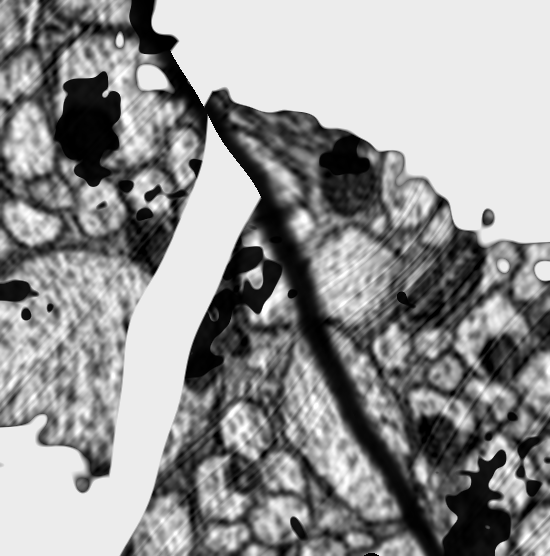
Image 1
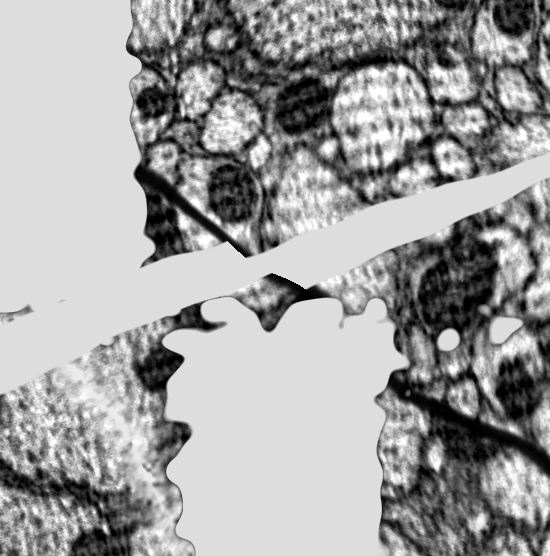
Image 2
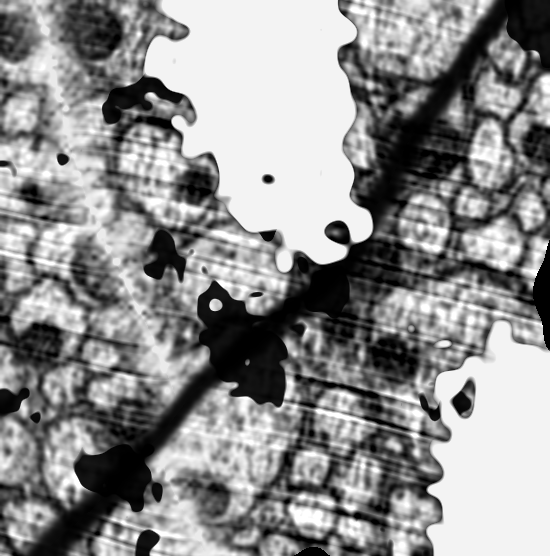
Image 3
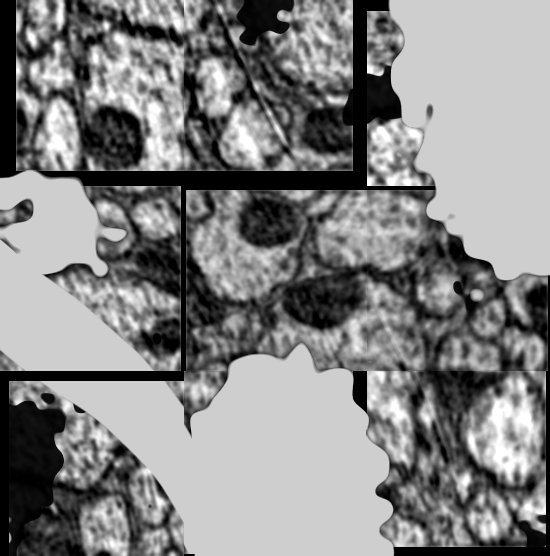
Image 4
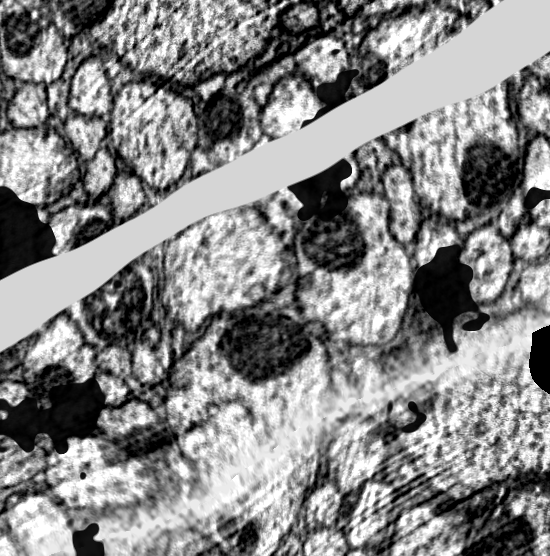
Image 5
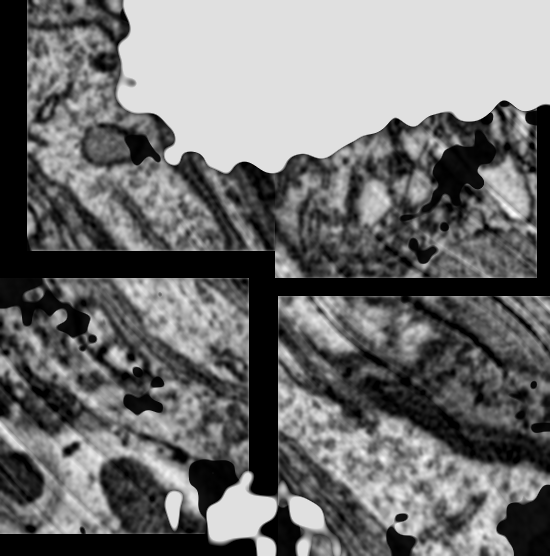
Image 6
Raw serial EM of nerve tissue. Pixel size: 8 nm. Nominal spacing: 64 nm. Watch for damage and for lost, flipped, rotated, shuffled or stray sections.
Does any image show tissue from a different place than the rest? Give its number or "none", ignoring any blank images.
6

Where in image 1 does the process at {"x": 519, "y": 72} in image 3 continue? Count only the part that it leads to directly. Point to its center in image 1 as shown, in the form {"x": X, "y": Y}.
{"x": 15, "y": 18}

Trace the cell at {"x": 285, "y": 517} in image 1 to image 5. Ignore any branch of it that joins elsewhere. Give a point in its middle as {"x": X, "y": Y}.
{"x": 323, "y": 553}

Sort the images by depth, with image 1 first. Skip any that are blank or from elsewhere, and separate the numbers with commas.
1, 2, 4, 5, 3

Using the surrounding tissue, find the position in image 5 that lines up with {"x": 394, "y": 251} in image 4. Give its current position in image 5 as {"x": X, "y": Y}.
{"x": 191, "y": 298}

